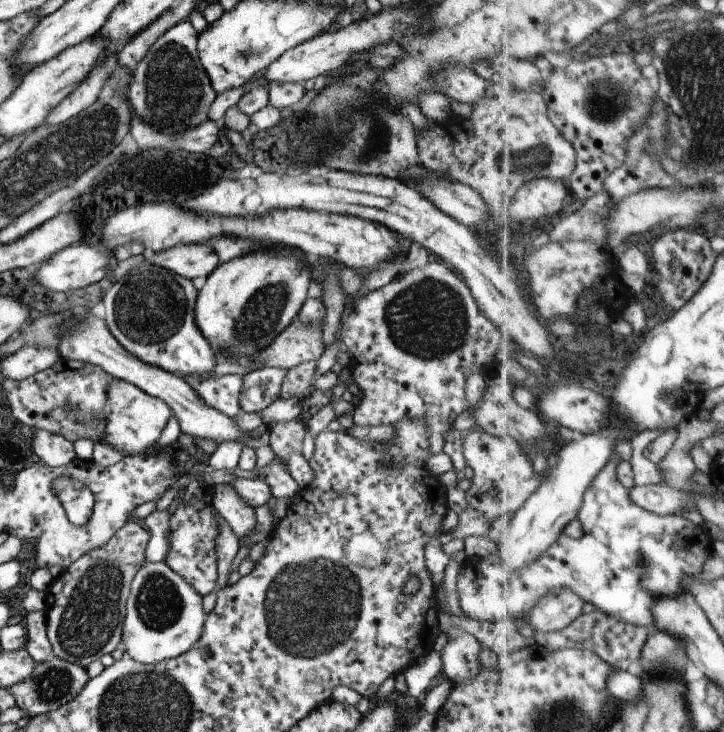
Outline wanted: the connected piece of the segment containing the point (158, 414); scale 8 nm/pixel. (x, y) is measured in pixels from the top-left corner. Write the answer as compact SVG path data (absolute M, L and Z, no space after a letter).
M114 378L107 387L106 397L106 442L124 456L147 454L155 449L162 430L173 414L172 409L163 400L150 396L136 385L118 378Z

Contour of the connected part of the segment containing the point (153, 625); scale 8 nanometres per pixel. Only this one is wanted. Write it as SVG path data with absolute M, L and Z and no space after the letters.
M145 561L142 568L138 568L138 572L134 574L130 592L127 594L126 616L121 636L124 652L144 664L158 664L160 661L176 658L197 644L206 618L208 615L202 608L202 596L198 596L198 592L180 574L174 572L165 562Z

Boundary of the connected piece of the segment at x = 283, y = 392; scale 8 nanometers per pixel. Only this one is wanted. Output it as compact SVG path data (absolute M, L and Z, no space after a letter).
M305 362L288 369L280 385L278 399L296 397L301 402L305 400L309 396L309 388L312 380L314 380L314 372L316 372L316 362Z

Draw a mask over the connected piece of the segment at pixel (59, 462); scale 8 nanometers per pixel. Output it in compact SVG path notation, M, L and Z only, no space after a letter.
M34 429L32 446L40 462L51 467L66 466L79 458L74 452L73 443L61 434L52 433L46 429Z

